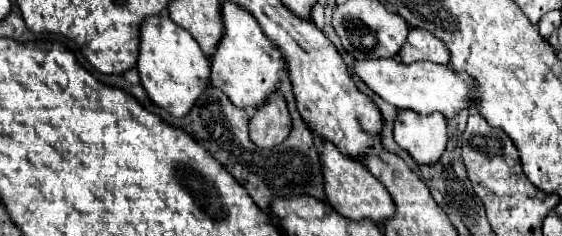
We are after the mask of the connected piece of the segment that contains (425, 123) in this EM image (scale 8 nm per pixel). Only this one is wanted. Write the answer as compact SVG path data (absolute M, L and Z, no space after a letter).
M398 112L398 124L394 124L394 138L416 164L434 166L448 144L446 118L442 114L418 116L416 112Z

